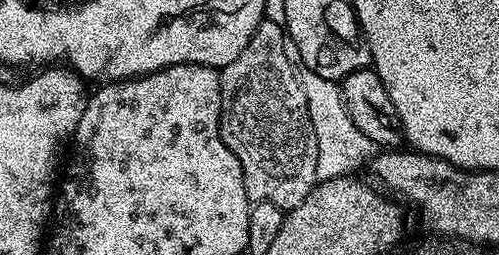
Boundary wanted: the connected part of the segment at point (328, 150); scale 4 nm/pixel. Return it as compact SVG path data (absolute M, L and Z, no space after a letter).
M300 65L297 70L299 83L305 92L305 100L309 108L309 120L313 124L313 132L317 136L317 179L324 182L334 178L346 178L354 175L359 165L370 163L377 153L377 147L365 132L361 132L353 124L349 112L343 103L343 92L340 83L325 80L325 76L317 76L308 66Z

